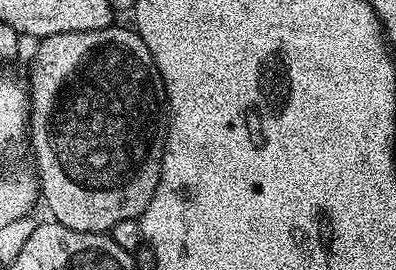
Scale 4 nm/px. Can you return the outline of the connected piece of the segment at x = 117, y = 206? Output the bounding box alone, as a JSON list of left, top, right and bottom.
[28,24,168,234]

